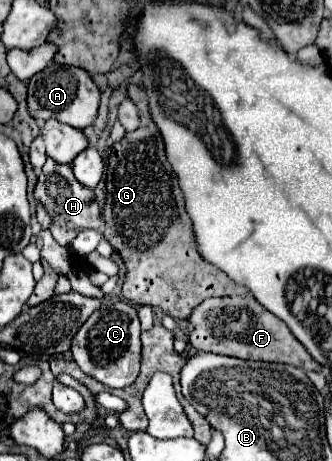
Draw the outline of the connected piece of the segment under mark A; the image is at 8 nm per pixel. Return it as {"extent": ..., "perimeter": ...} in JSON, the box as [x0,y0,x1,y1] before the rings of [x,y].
{"extent":[28,63,100,129],"perimeter":[[[52,63],[44,71],[36,73],[28,83],[28,109],[30,115],[40,123],[54,117],[62,123],[70,123],[78,129],[86,129],[96,121],[98,103],[100,103],[100,89],[90,79],[90,75],[80,67]]]}

